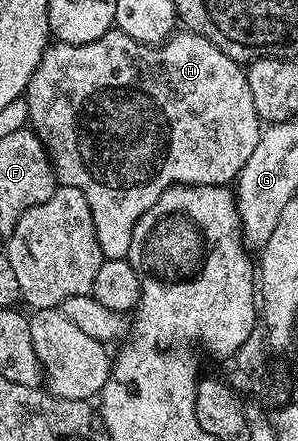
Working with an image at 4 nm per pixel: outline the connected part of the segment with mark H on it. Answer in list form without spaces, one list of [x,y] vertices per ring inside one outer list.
[[[118,28],[109,29],[92,43],[71,44],[52,41],[28,82],[25,97],[30,129],[39,135],[39,139],[47,147],[51,163],[55,166],[56,179],[64,186],[77,188],[85,196],[85,200],[89,200],[89,212],[93,212],[97,242],[101,244],[104,259],[121,260],[127,257],[137,220],[141,220],[141,216],[145,216],[145,212],[149,212],[149,208],[157,204],[161,194],[170,186],[227,186],[234,183],[241,168],[245,168],[245,160],[253,156],[253,148],[257,148],[257,140],[261,133],[261,119],[257,108],[253,108],[253,92],[249,92],[246,69],[229,56],[225,56],[225,52],[221,52],[221,48],[217,48],[217,44],[213,44],[205,36],[190,32],[176,32],[158,46],[147,46],[143,42],[133,40],[133,36],[125,36],[125,32]]]

